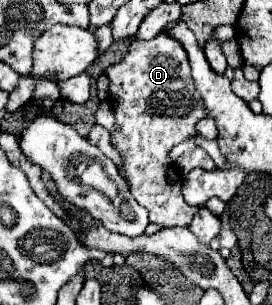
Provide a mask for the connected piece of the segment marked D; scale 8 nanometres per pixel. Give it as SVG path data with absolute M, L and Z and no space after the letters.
M160 32L152 40L134 38L124 60L108 68L106 74L110 78L110 98L118 124L112 144L124 158L132 196L150 212L150 222L160 222L164 228L188 226L198 208L184 202L180 192L182 182L168 162L168 150L195 136L196 145L212 157L217 169L225 170L227 165L217 141L204 139L196 130L196 122L206 116L206 106L194 88L186 50L178 40L166 36L166 32Z

